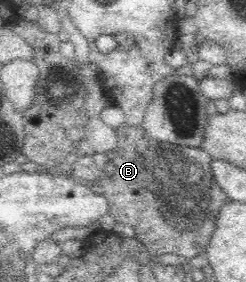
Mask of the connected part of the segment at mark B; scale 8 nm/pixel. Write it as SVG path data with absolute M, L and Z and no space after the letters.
M124 124L123 126L115 129L116 137L118 140L117 147L113 151L106 153L107 161L102 172L102 177L99 180L99 186L103 191L107 203L107 212L113 216L115 223L122 223L123 225L129 225L135 230L136 240L145 245L148 253L152 259L158 258L165 254L174 254L181 258L191 259L197 257L199 254L205 254L207 245L210 243L211 237L215 232L216 221L219 215L219 211L225 203L229 200L226 193L212 181L211 161L212 158L201 148L183 148L180 146L171 145L165 142L155 142L147 139L142 127L134 127Z

